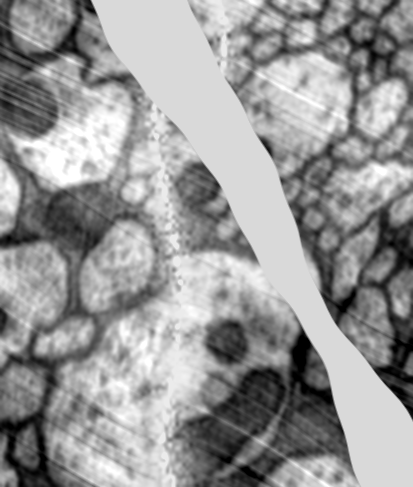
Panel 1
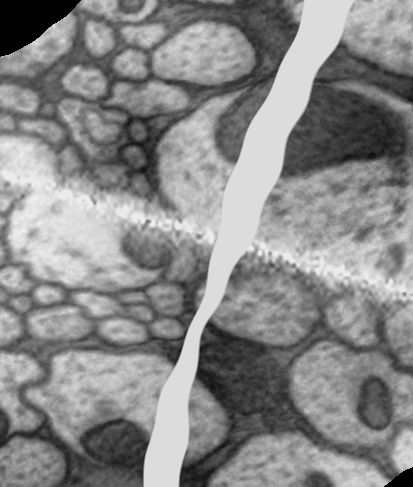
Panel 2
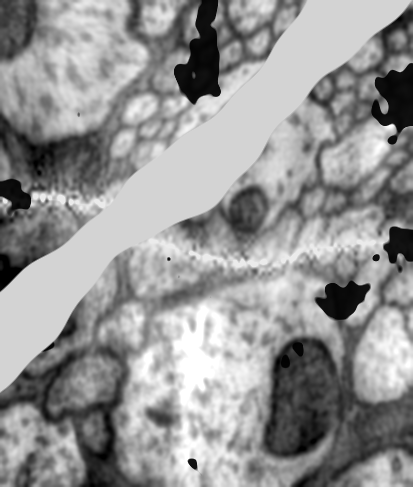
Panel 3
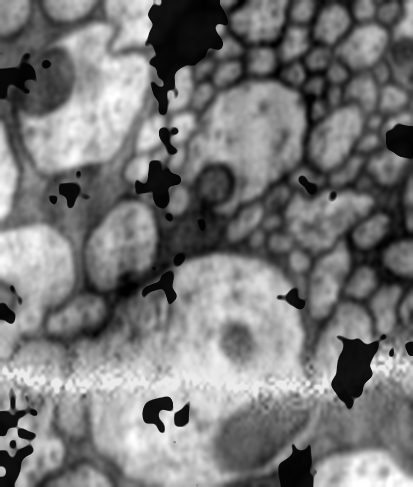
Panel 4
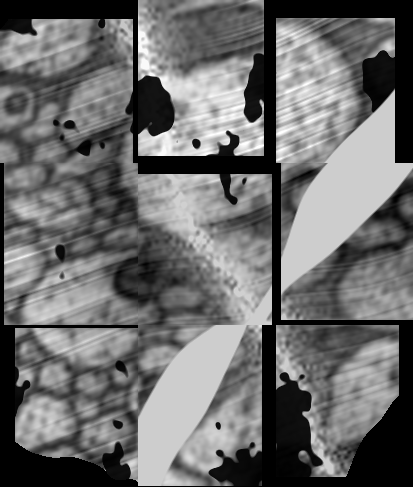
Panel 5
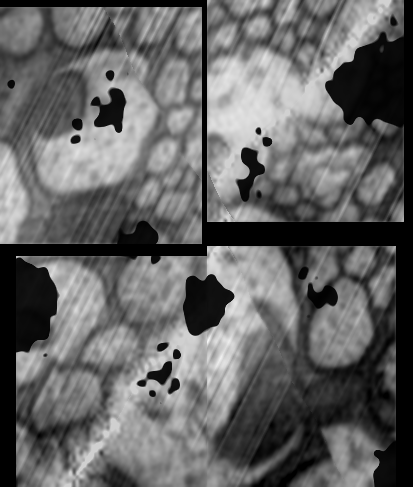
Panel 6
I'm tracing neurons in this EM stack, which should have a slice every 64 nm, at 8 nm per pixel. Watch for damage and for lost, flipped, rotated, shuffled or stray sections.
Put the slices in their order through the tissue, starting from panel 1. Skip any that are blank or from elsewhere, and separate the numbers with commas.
1, 4, 5, 6, 2, 3

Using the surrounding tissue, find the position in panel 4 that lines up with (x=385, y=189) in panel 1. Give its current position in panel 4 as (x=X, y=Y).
(x=343, y=216)

